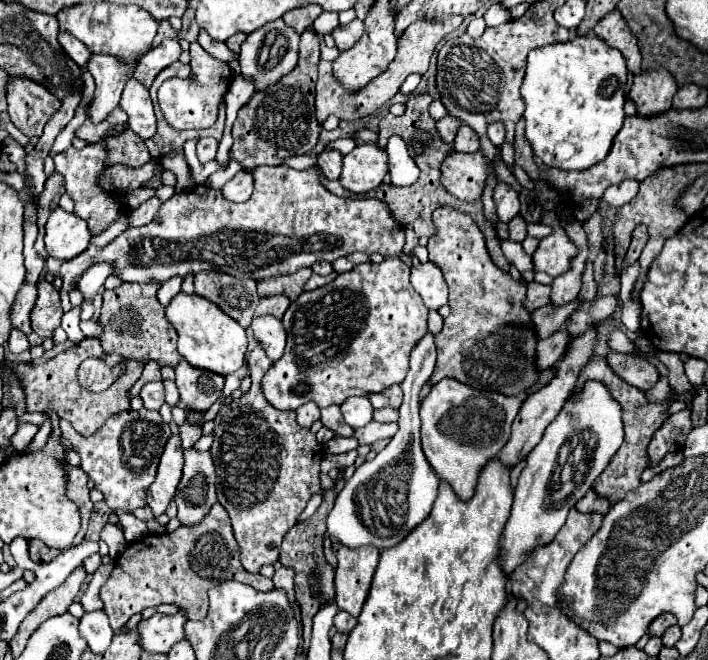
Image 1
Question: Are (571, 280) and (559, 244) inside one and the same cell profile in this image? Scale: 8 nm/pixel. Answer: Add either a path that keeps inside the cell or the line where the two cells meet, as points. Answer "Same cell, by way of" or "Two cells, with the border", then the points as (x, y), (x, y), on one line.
Two cells, with the border (553, 278), (556, 278), (559, 274), (564, 274), (570, 268), (570, 261), (577, 255), (576, 244), (568, 237), (566, 230), (563, 228), (563, 223)

